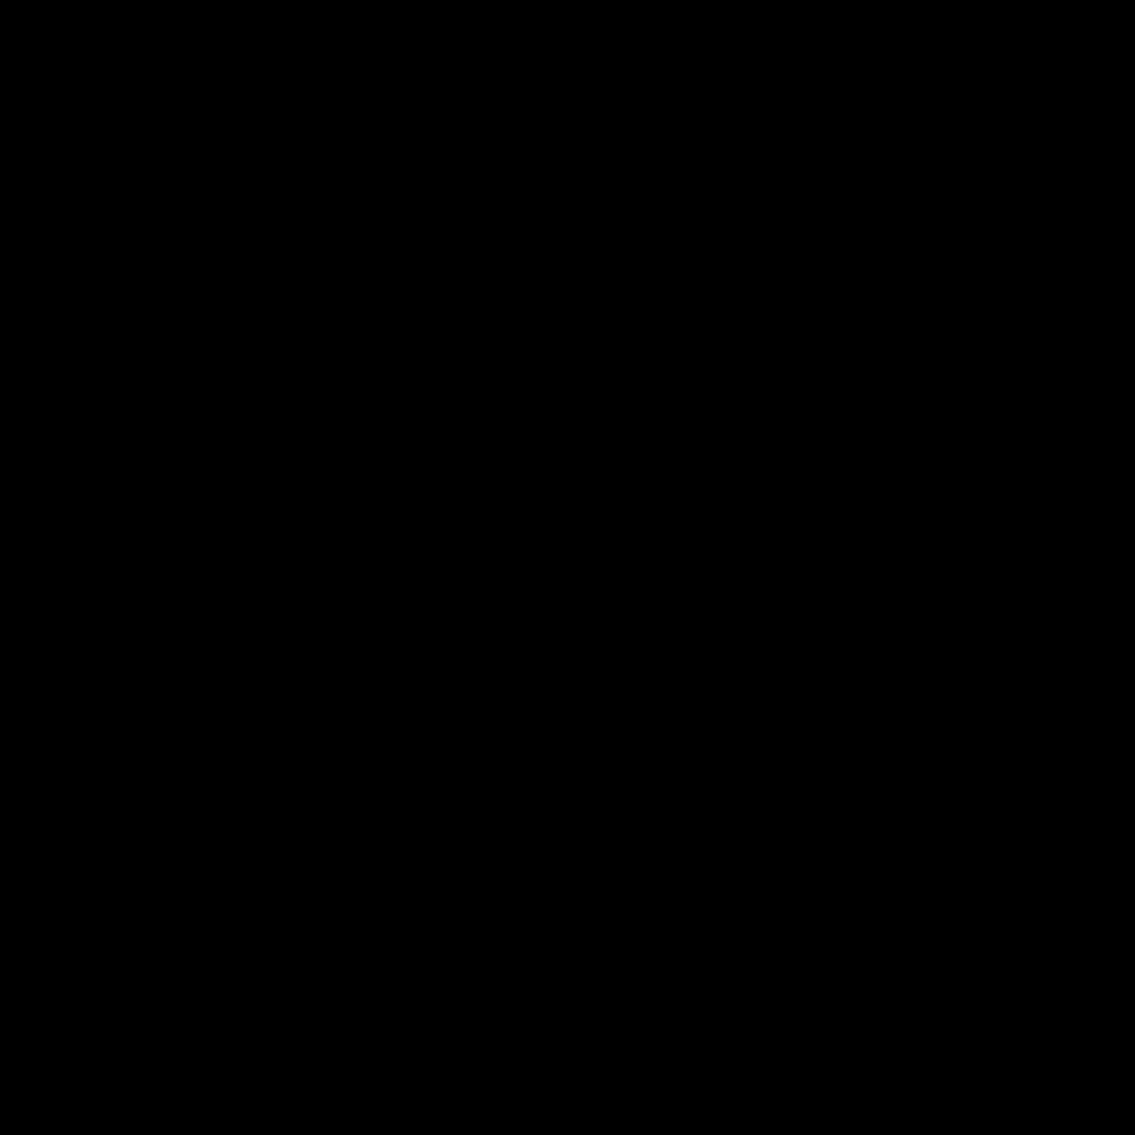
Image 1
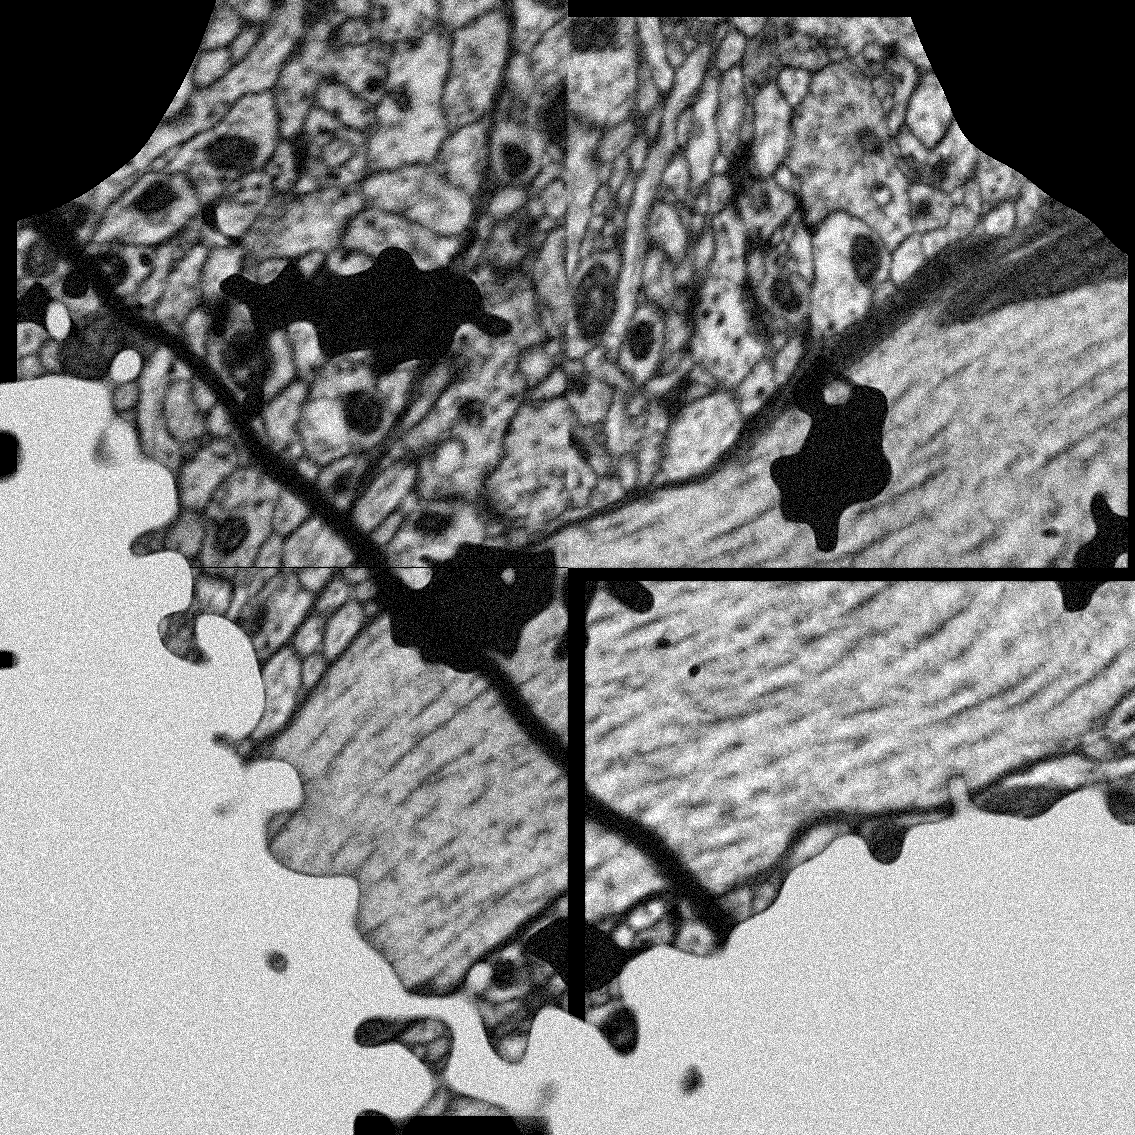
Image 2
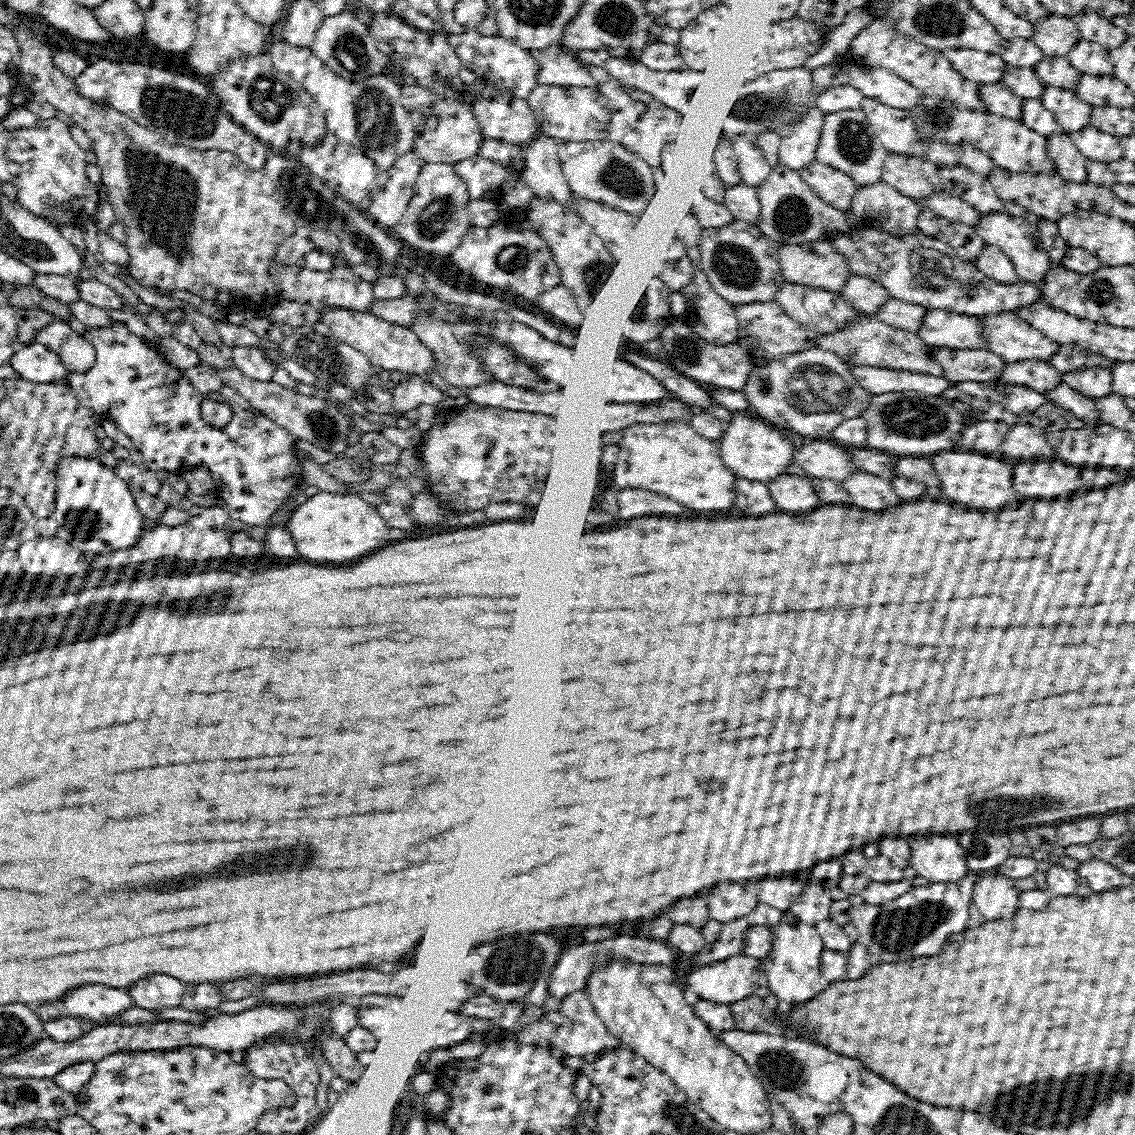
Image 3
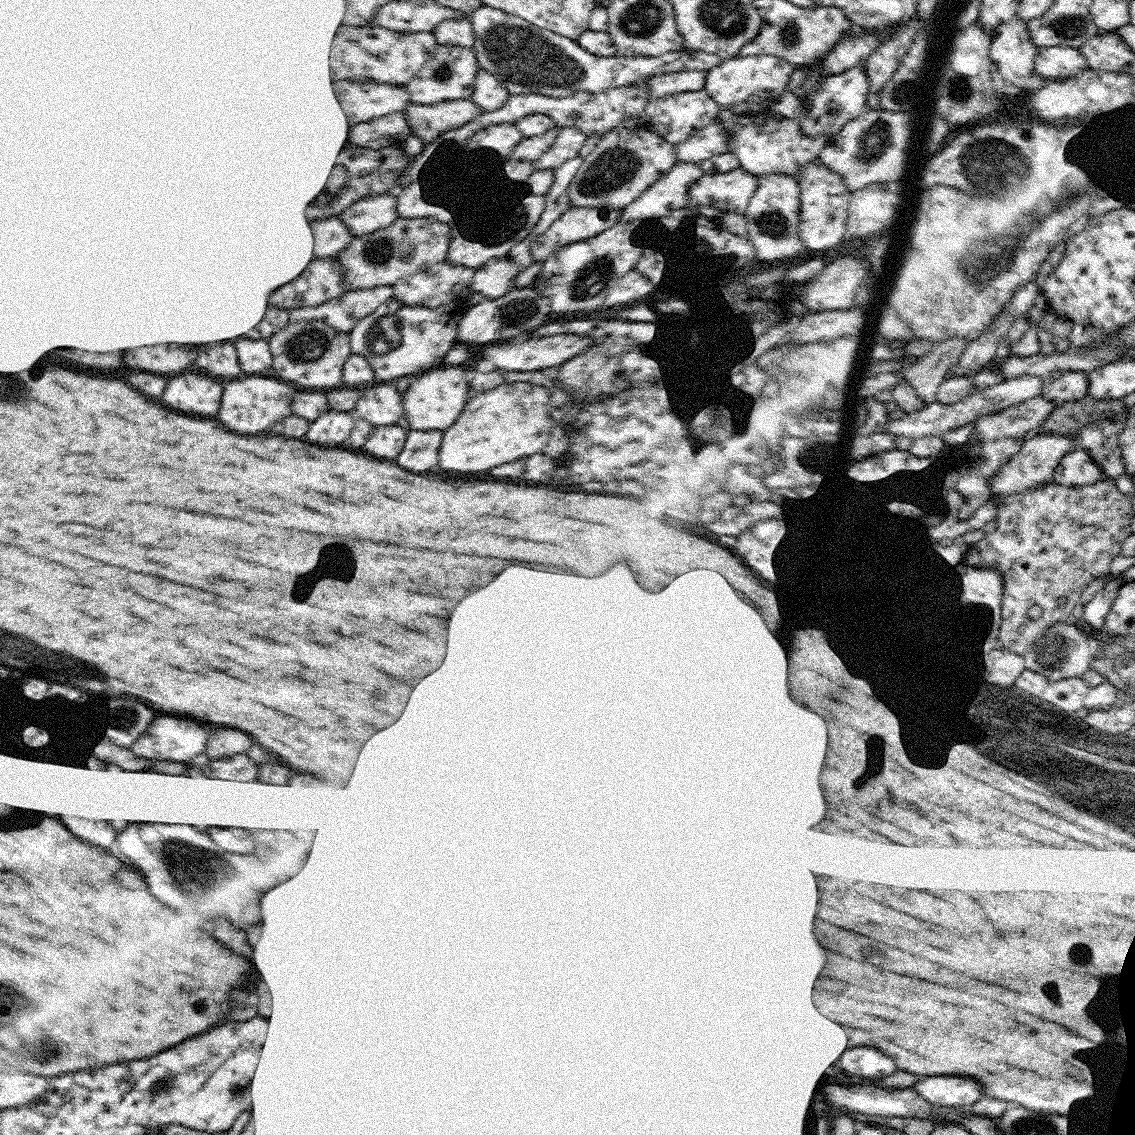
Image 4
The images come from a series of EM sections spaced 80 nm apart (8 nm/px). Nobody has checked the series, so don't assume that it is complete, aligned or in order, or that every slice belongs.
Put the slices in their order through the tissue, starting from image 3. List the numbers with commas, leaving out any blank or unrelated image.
3, 4, 2

